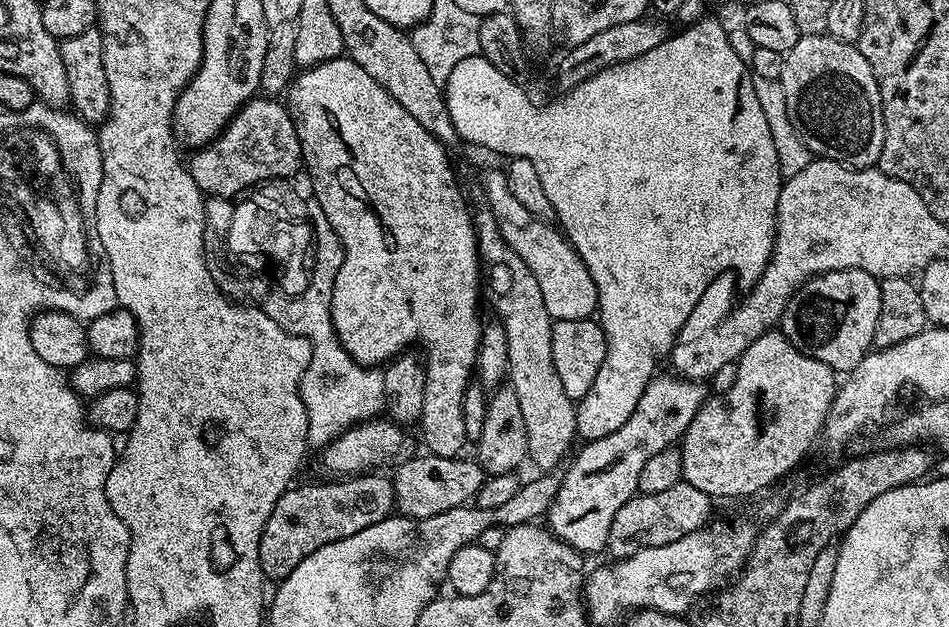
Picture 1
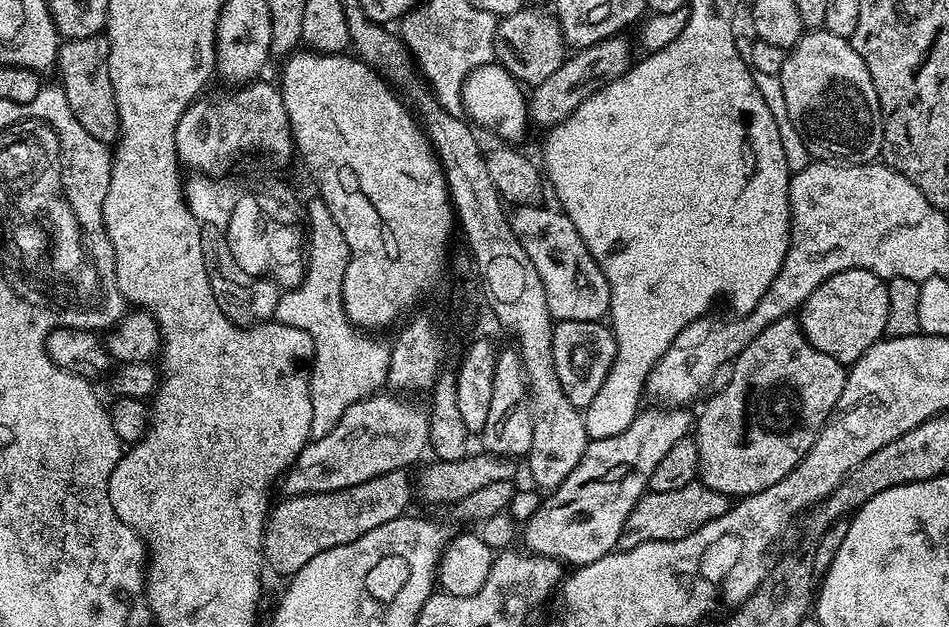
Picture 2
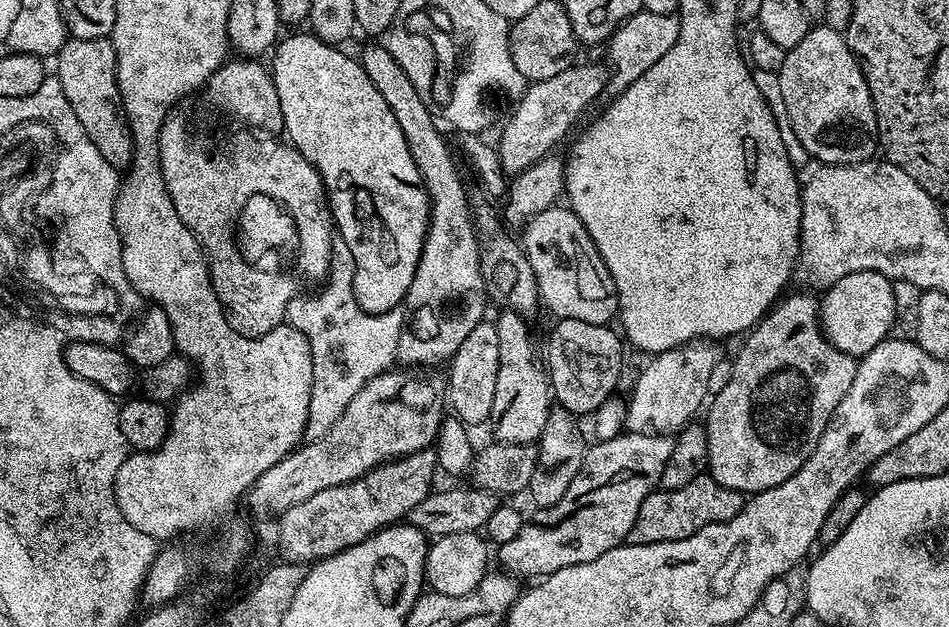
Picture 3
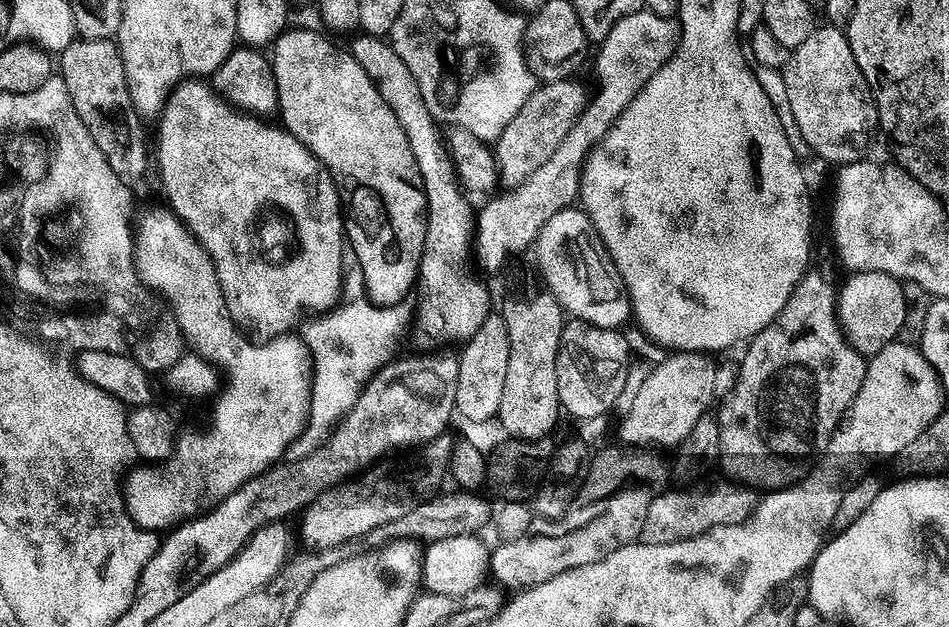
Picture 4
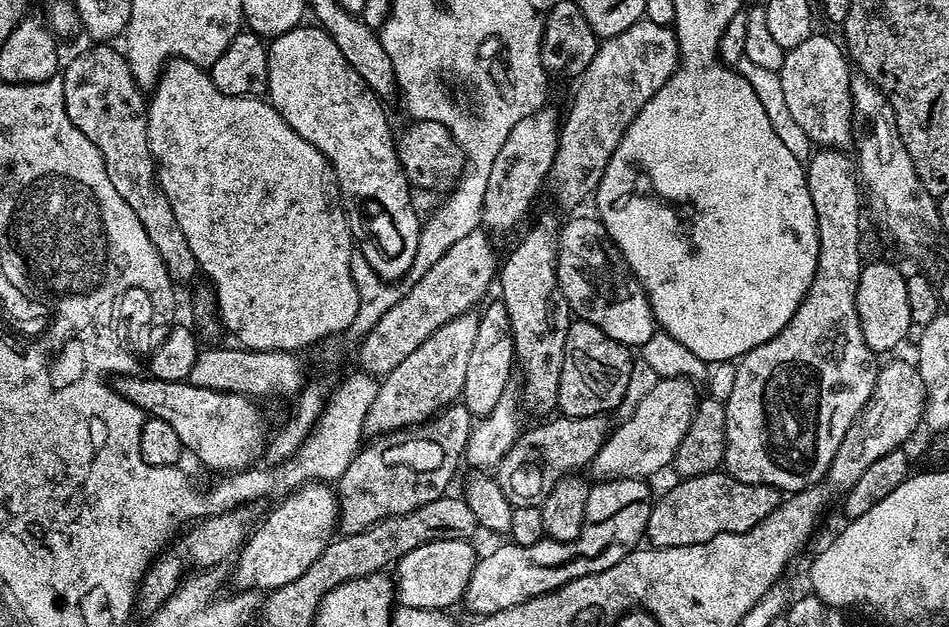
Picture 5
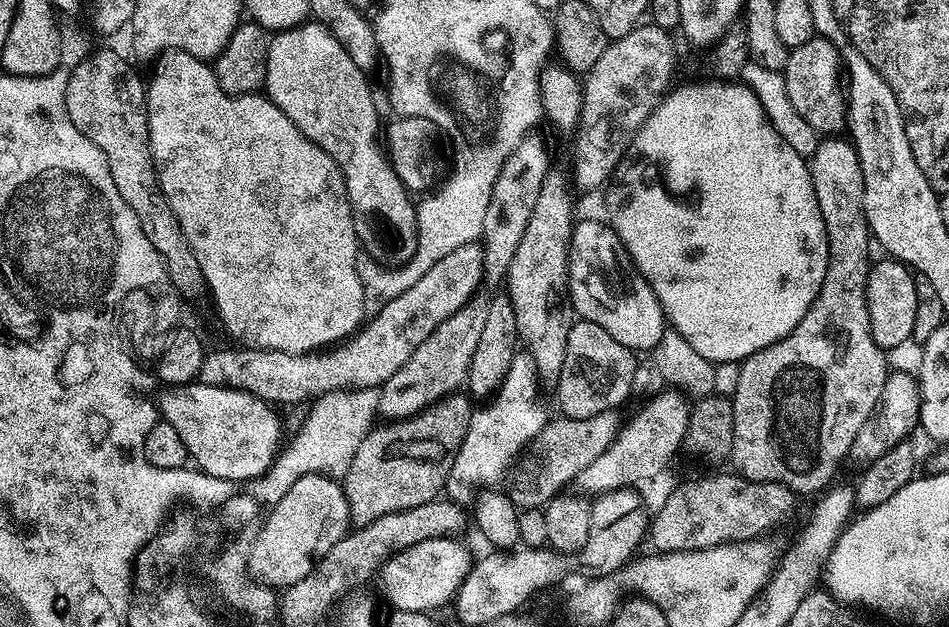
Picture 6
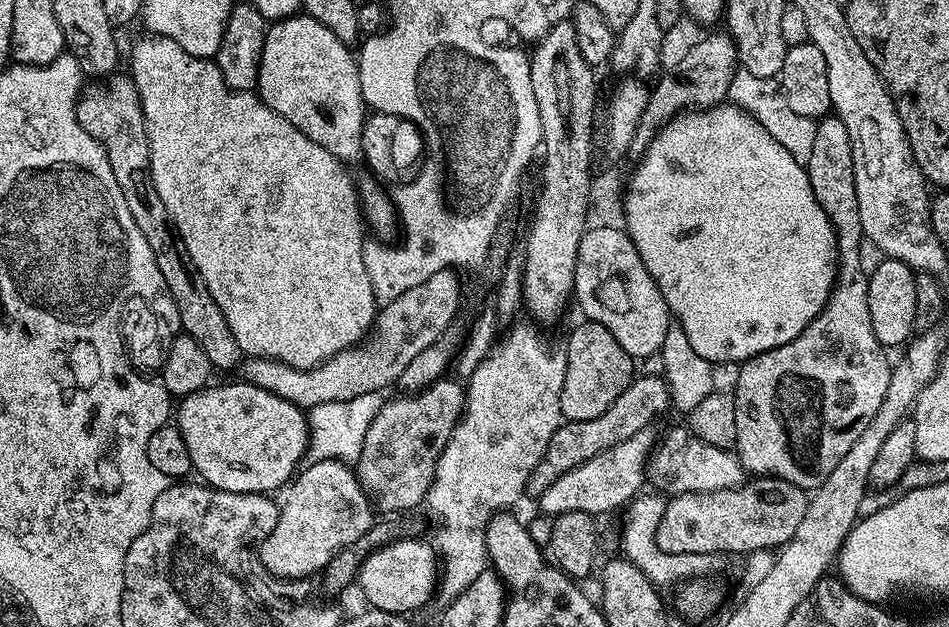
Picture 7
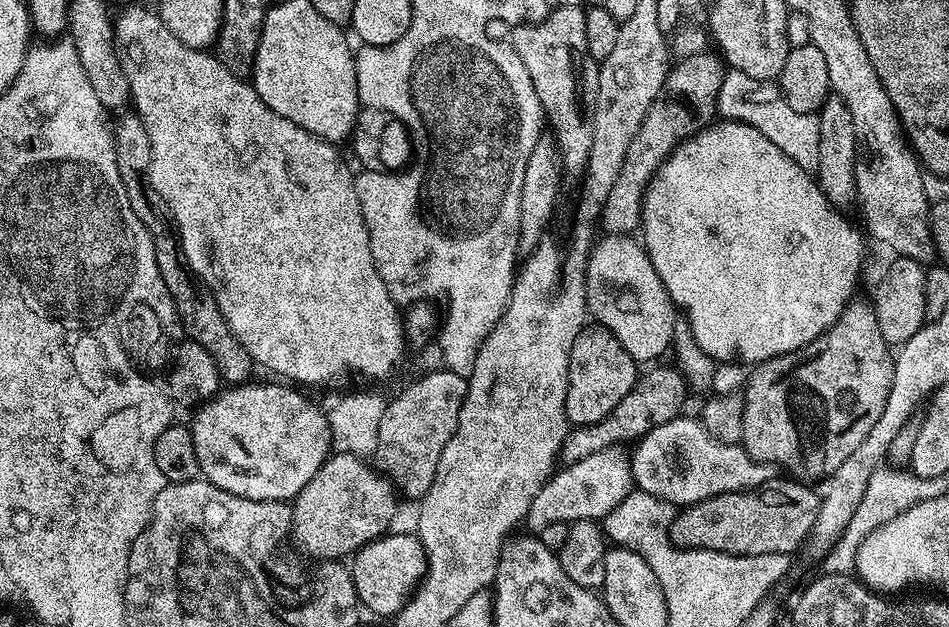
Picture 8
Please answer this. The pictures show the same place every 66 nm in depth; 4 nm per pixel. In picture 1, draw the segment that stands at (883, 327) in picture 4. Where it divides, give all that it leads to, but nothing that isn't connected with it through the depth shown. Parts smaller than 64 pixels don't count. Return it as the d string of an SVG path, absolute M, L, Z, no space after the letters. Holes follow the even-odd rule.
M857 268L834 270L810 278L792 295L778 328L802 354L826 362L837 374L849 374L873 351L878 310L882 294L877 277Z

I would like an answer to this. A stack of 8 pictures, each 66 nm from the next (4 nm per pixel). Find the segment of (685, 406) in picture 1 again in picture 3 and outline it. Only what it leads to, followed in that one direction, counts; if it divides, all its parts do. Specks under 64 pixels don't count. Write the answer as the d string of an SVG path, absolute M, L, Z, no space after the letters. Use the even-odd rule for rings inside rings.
M628 432L593 445L585 451L584 465L566 494L550 509L551 515L564 517L557 524L526 522L518 530L518 538L499 545L499 567L503 571L517 578L543 578L566 566L594 562L631 537L642 502L660 488L662 470L674 450L675 439L664 434Z

